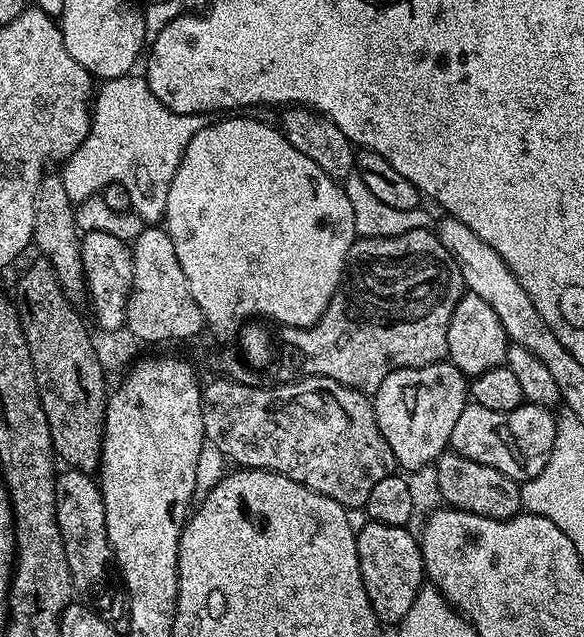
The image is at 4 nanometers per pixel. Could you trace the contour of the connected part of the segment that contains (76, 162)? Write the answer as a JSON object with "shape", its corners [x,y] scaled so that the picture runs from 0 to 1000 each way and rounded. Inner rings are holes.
{"shape":[[[236,115],[180,126],[163,144],[156,163],[152,209],[103,265],[110,297],[130,322],[166,308],[187,289],[205,289],[219,301],[224,330],[253,353],[272,352],[284,339],[288,297],[301,265],[312,257],[322,224],[342,203],[358,198],[358,182],[349,179],[295,177],[259,143],[248,119]]]}

